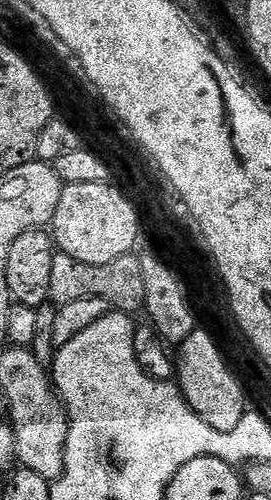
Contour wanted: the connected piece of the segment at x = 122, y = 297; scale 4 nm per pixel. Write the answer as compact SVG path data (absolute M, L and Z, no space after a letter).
M58 251L55 263L51 266L51 290L49 300L60 306L67 302L79 302L79 298L103 298L110 309L126 314L141 312L145 307L147 286L143 282L143 266L141 256L130 254L123 258L115 258L115 262L107 262L103 266L95 266L87 262L79 262L67 253Z

